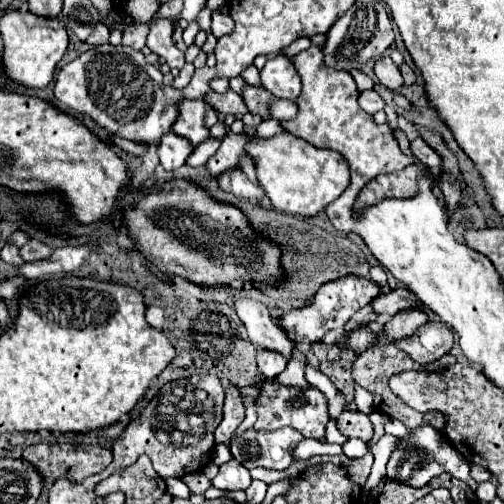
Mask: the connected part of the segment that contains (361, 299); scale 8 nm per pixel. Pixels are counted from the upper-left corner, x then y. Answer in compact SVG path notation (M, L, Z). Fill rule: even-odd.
M346 275L346 279L336 279L334 283L324 283L318 289L318 293L310 305L304 305L300 309L292 309L286 315L282 315L282 325L286 327L288 337L294 343L310 345L310 343L322 341L328 331L344 327L356 311L360 311L364 305L368 305L382 291L388 291L388 289L380 287L372 279L354 279L354 275Z

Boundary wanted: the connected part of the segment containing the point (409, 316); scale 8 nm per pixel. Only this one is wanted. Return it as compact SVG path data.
M412 307L412 311L400 311L398 315L392 315L384 323L380 335L388 339L402 339L412 335L426 321L428 321L428 313L424 311L424 307Z

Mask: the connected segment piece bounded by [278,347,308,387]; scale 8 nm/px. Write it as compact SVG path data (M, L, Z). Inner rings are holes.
M294 347L294 359L288 359L288 367L284 369L282 375L278 375L278 379L286 385L290 383L294 387L304 387L304 385L308 385L308 381L304 377L306 365L308 365L306 353L302 353L298 347Z

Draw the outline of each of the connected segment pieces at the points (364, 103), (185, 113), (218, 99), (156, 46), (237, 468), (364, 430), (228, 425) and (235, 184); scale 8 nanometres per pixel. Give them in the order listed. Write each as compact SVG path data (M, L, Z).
M372 89L372 91L364 91L358 101L360 101L360 107L362 107L364 111L368 111L370 115L374 115L376 111L382 111L382 109L386 107L384 99L382 99L374 89Z
M182 101L178 121L174 123L174 133L188 139L192 147L198 147L202 141L210 139L212 133L204 123L206 103L204 101Z
M232 89L228 93L224 93L224 95L212 91L212 93L206 95L204 101L210 103L218 113L224 113L224 115L236 115L238 117L238 115L246 115L248 113L244 99L238 93L234 93Z
M160 19L150 27L150 35L148 35L148 47L158 53L164 62L170 65L170 68L181 69L184 61L184 51L176 49L174 41L172 41L172 31L174 31L174 23Z
M230 459L228 463L220 465L220 471L212 479L212 485L218 489L226 489L226 491L238 491L238 489L246 491L250 481L252 481L250 471L236 459Z
M344 411L338 417L338 431L346 437L360 437L362 441L370 441L374 435L374 427L368 415L360 411Z
M230 385L228 391L226 391L226 401L224 401L224 419L214 433L216 443L228 441L242 419L244 419L244 405L242 405L242 399L240 399L240 393L234 385Z
M226 171L222 175L222 179L218 179L218 183L220 183L220 189L224 189L226 193L230 191L232 195L236 195L240 199L250 199L254 203L258 203L264 195L262 187L250 183L242 171Z

